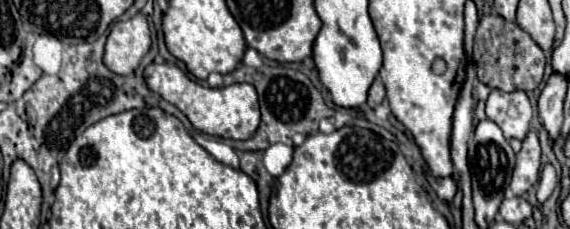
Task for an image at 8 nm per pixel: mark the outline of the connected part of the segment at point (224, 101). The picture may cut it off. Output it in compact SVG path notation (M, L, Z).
M162 63L162 65L148 65L144 71L148 87L162 95L162 99L170 101L176 105L188 119L190 123L214 137L224 137L224 139L238 139L246 141L250 139L256 129L260 127L260 105L258 105L258 93L250 83L236 83L230 87L204 87L198 81L192 81L178 65L172 63Z

